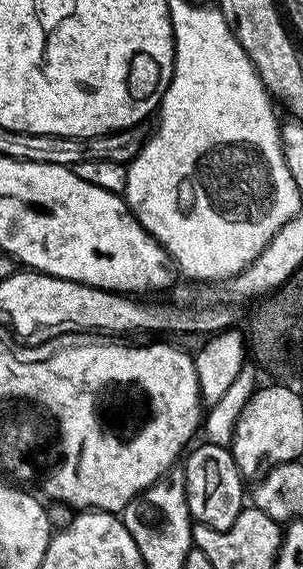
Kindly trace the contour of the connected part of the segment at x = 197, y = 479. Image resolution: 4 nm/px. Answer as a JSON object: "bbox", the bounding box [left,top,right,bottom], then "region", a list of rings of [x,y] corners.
{"bbox":[181,440,245,530],"region":[[[208,440],[202,444],[203,446],[199,447],[196,445],[186,455],[187,467],[182,467],[181,470],[183,483],[187,489],[187,507],[192,519],[198,525],[208,526],[214,530],[228,530],[233,528],[233,520],[237,520],[237,516],[245,508],[245,501],[243,502],[245,479],[239,473],[228,447],[218,446]]]}

